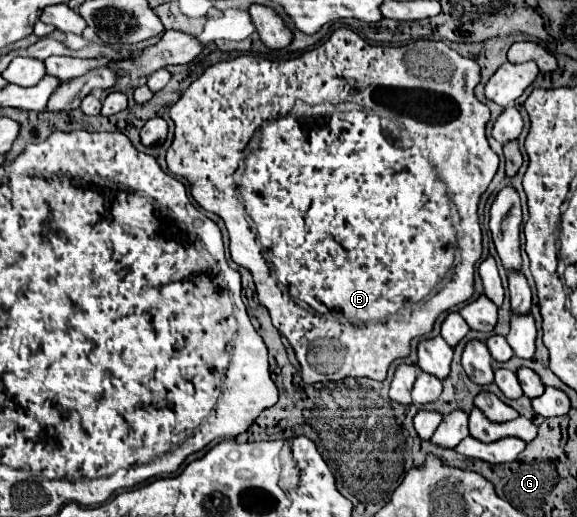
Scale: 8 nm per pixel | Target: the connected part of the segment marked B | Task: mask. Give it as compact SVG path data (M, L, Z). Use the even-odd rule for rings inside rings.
M341 27L341 29L337 29L337 31L333 31L333 33L331 33L331 37L329 37L329 39L327 39L327 41L325 41L325 43L323 43L323 45L319 45L319 47L315 47L315 49L311 49L311 51L305 51L305 53L303 53L303 55L301 55L301 57L293 57L293 58L290 58L290 59L283 59L283 61L278 61L278 60L270 60L270 59L267 59L267 58L265 58L265 57L261 57L261 56L256 56L256 55L251 55L251 54L246 54L246 53L245 53L245 54L242 54L242 55L239 55L239 56L237 56L237 57L235 57L235 59L231 59L231 61L223 61L223 63L217 63L217 65L211 65L211 67L207 67L207 69L205 69L205 71L203 71L203 75L201 75L201 77L199 77L199 79L197 79L197 81L193 81L193 83L191 83L191 85L189 85L189 87L187 87L187 91L185 91L185 93L183 93L183 95L181 95L181 99L179 99L179 101L177 101L177 103L175 103L175 105L173 105L173 107L171 107L171 109L169 109L169 117L171 117L171 119L173 119L173 123L175 123L175 139L173 139L173 143L171 143L171 147L169 147L169 149L167 149L167 169L169 169L169 171L171 171L171 173L173 173L173 175L179 175L179 177L185 177L185 179L187 179L187 181L189 181L189 185L191 185L191 195L193 195L193 199L195 199L195 201L197 201L197 203L199 203L199 205L201 205L201 207L203 207L203 209L205 209L205 211L211 211L211 213L217 213L217 215L219 215L219 217L221 217L221 219L223 219L223 221L225 221L225 227L227 227L227 231L229 231L229 239L231 239L231 259L233 259L233 261L235 261L235 263L237 263L237 265L239 265L239 267L245 267L245 269L247 269L247 271L251 271L251 275L253 275L253 281L255 281L255 287L257 287L257 299L259 299L259 303L261 303L261 305L263 305L263 307L265 307L265 309L267 309L267 311L269 311L269 315L271 315L271 323L273 323L273 325L275 325L275 327L277 327L277 331L279 331L279 333L281 333L281 335L283 335L283 337L285 337L285 339L287 339L287 341L289 341L289 345L291 345L291 347L293 347L293 351L295 351L295 355L297 355L297 359L299 359L299 365L301 365L301 379L303 379L303 383L319 383L319 381L341 381L341 379L343 379L343 377L355 377L355 379L359 379L359 377L369 377L369 379L375 379L375 381L383 381L383 379L385 379L385 377L387 377L387 371L389 371L389 367L391 367L391 363L393 363L393 361L397 361L397 359L405 359L405 357L409 357L409 353L411 353L411 339L415 339L415 337L425 337L425 335L429 335L429 333L431 333L431 331L433 331L433 325L435 325L435 321L437 321L437 317L439 317L439 315L441 315L441 313L443 313L443 311L449 311L449 309L451 309L451 307L455 307L455 305L459 305L459 303L463 303L463 301L467 301L467 299L469 299L469 297L471 297L471 295L473 295L473 265L475 265L475 263L477 263L477 261L479 261L479 257L481 257L481 254L482 254L482 231L481 231L481 227L479 227L479 217L477 217L477 205L479 205L479 199L481 199L481 195L483 195L483 193L485 193L485 189L487 189L487 185L489 185L489 183L491 183L491 179L493 179L493 177L495 177L495 173L497 173L497 167L499 167L499 157L497 157L497 153L495 153L495 151L493 151L493 149L491 149L491 147L489 147L489 143L487 143L487 137L485 137L485 125L487 125L487 121L489 121L489 109L487 109L487 105L483 105L483 103L481 103L481 101L477 101L477 97L475 97L475 95L473 95L473 89L475 89L475 85L477 85L477 83L479 83L479 81L481 81L481 73L479 73L479 65L477 65L477 63L475 63L475 61L473 61L473 59L467 59L467 57L461 57L461 55L459 55L459 53L457 53L457 51L453 51L453 49L451 49L451 47L449 47L449 45L447 45L447 43L443 43L443 41L427 41L427 39L419 39L419 41L411 41L411 45L403 45L403 47L401 47L401 46L399 46L399 47L396 47L396 46L392 46L392 45L369 45L369 43L365 43L365 41L363 41L363 39L361 39L361 37L359 37L359 35L357 35L357 33L353 33L353 31L351 31L351 29L347 29L347 27ZM324 102L330 102L330 103L332 103L332 104L334 104L334 105L333 105L333 107L331 107L331 109L325 109L325 111L327 111L327 113L325 113L325 115L323 115L323 113L321 113L321 115L319 115L319 113L317 113L317 109L311 109L311 105L312 105L312 106L313 106L313 105L318 105L318 104L322 104L322 103L324 103ZM411 137L417 137L417 141L421 141L421 145L423 145L423 153L425 153L425 155L427 155L427 157L429 157L429 159L431 159L431 161L433 161L433 163L435 163L435 165L437 165L437 167L435 167L435 165L433 165L433 163L431 163L431 161L429 161L429 159L427 159L427 157L425 157L425 155L423 155L423 153L421 153L421 149L419 149L419 147L417 147L417 145L415 145L415 141L413 141L413 139L411 139ZM245 211L247 211L247 213L249 213L249 219L251 219L251 229L253 229L253 233L255 233L255 237L257 237L257 241L259 241L259 245L261 245L261 249L263 249L263 251L261 251L261 249L259 249L259 245L257 245L257 241L255 241L255 237L253 237L253 233L251 233L251 229L249 229L249 223L247 223L247 213L245 213ZM457 249L461 249L461 261L459 261L459 265L457 265L457 267L455 267L455 269L453 269L453 265L455 265L455 255L457 255ZM451 269L453 269L453 271L455 271L455 279L453 279L453 281L451 281L451 283L447 283L447 287L445 287L445 289L443 289L443 291L441 291L441 293L437 293L437 297L429 297L429 293L433 293L433 289L435 289L435 287L437 287L437 285L439 285L439 283L441 283L441 281L443 281L443 279L445 279L445 275L447 275L447 273L449 273L449 271L451 271ZM277 283L279 283L279 285L281 285L281 289L285 289L285 291L287 291L287 293L289 293L289 295L291 295L291 297L293 297L293 299L295 299L295 301L301 301L301 303L305 303L305 305L307 305L307 307L309 307L309 309L311 309L311 311L315 311L315 313L317 313L317 315L315 315L315 313L311 313L311 311L307 311L307 309L303 309L303 307L299 307L299 305L295 305L295 301L293 301L293 299L291 299L291 297L289 297L289 295L285 295L285 293L281 293L281 289L279 289L279 287L277 287ZM329 311L337 311L337 313L341 313L341 315L343 315L343 317L345 317L345 319L349 319L349 321L355 321L355 323L367 323L367 325L361 325L361 327L357 327L357 325L351 325L351 323L331 323L331 321L323 321L323 319L321 319L321 317L319 317L319 315L325 315L325 313L329 313Z

